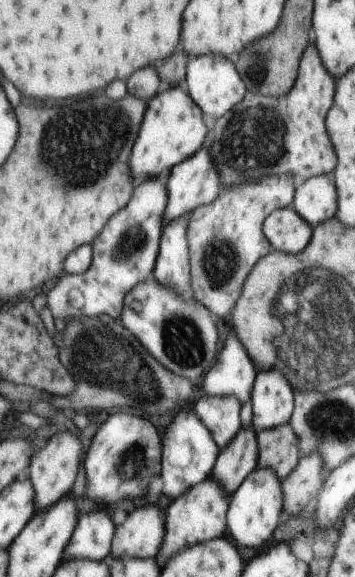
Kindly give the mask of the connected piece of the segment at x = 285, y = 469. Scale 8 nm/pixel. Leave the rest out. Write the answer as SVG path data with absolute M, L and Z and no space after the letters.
M289 424L257 431L257 466L271 468L277 478L291 475L300 462L300 438Z

